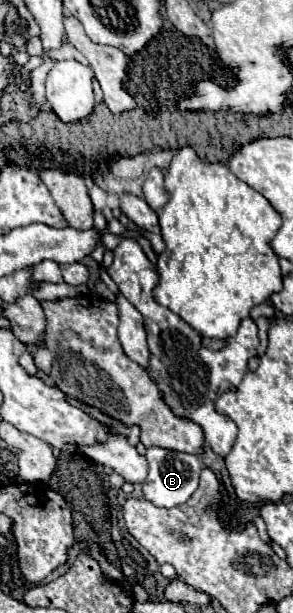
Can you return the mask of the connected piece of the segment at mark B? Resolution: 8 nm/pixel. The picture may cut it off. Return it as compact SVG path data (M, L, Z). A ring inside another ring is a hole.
M148 448L146 450L146 460L148 460L148 476L140 484L140 492L142 492L142 498L152 502L154 506L164 506L164 508L180 506L198 488L200 470L204 466L200 456L186 454L186 452L176 452L176 450L166 450L166 448Z

